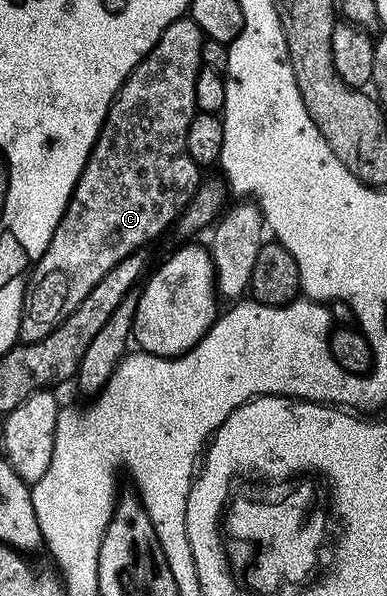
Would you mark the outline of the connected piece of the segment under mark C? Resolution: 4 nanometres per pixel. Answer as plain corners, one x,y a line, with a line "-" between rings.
185,16
174,20
162,32
159,44
149,54
144,55
144,59
132,69
128,79
120,85
120,91
116,94
112,107
109,108
108,114
104,118
100,134
96,137
96,143
92,146
92,155
88,157
87,164
82,168
72,198
68,201
68,207
64,210
64,215
60,217
55,232
52,233
50,244
44,255
31,267
30,277
27,279
24,292
24,311
20,317
20,342
37,342
42,340
42,336
50,336
50,332
54,332
54,328
61,326
72,315
74,308
78,308
78,304
82,304
86,300
90,288
94,288
94,284
98,284
98,280
102,280
102,276
106,276
106,272
110,272
110,268
114,268
114,264
118,264
126,256
137,253
141,248
144,248
140,246
146,245
151,238
158,237
167,226
169,229
176,219
184,213
188,201
195,198
196,187
202,181
202,175
200,175
202,170
201,167
197,166
196,161
193,160
186,148
186,132
190,132
192,118
198,112
194,100
194,84
198,72
202,68
200,49
204,46
205,41
204,33
200,31
198,24
194,24
192,18

